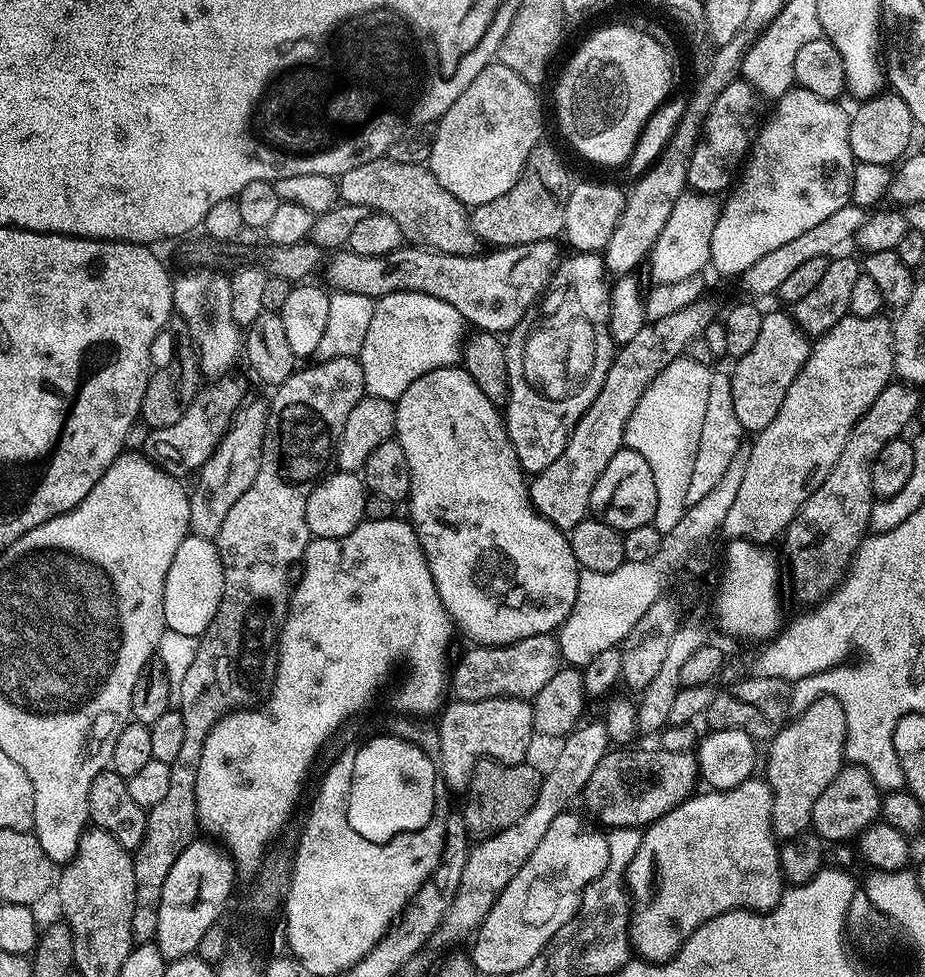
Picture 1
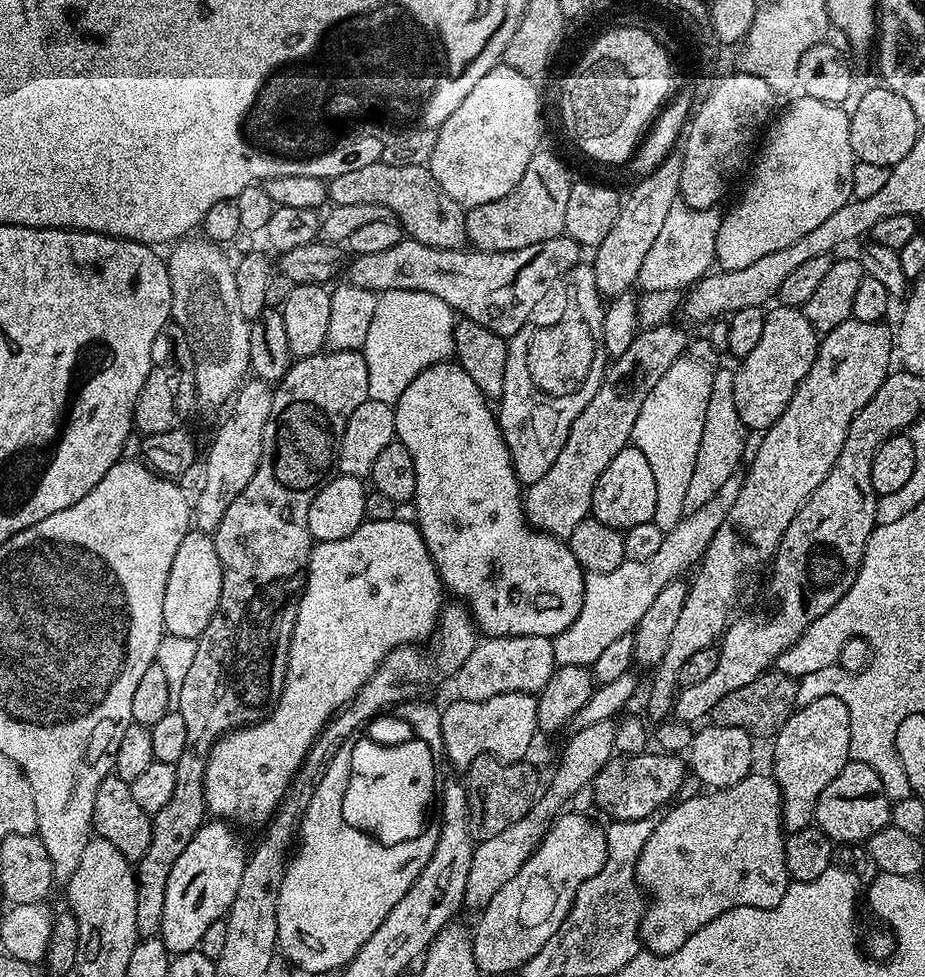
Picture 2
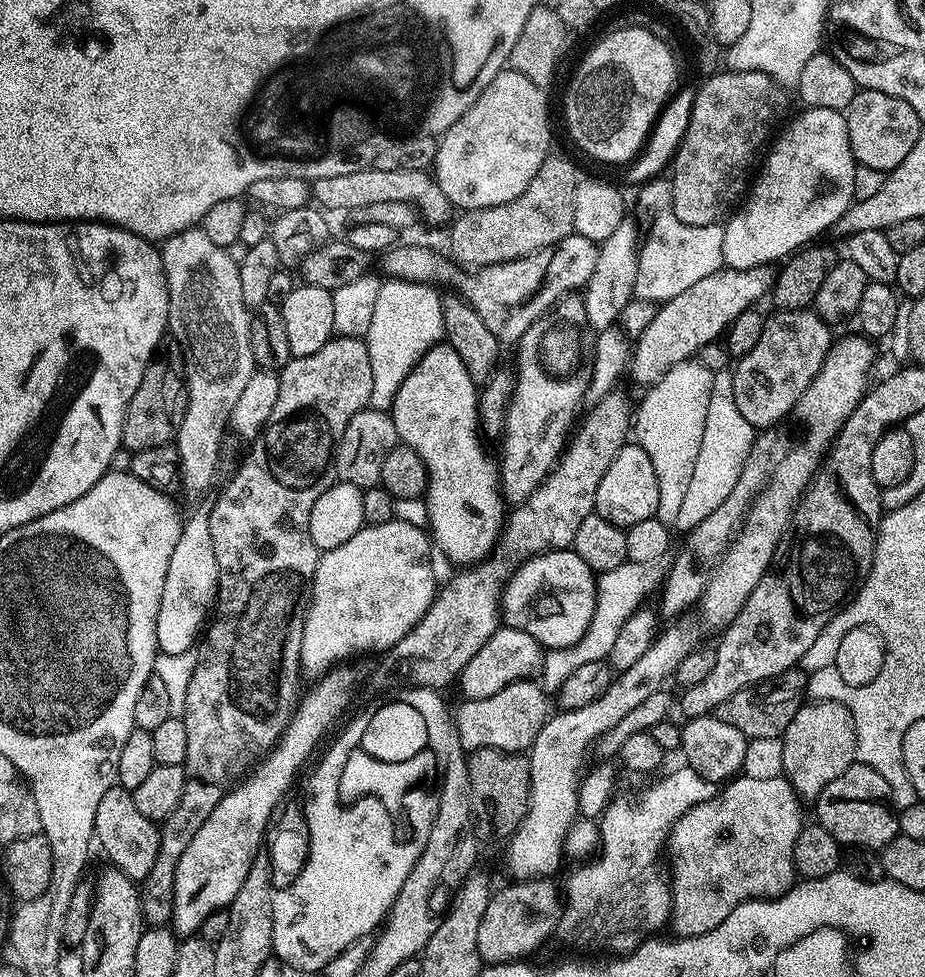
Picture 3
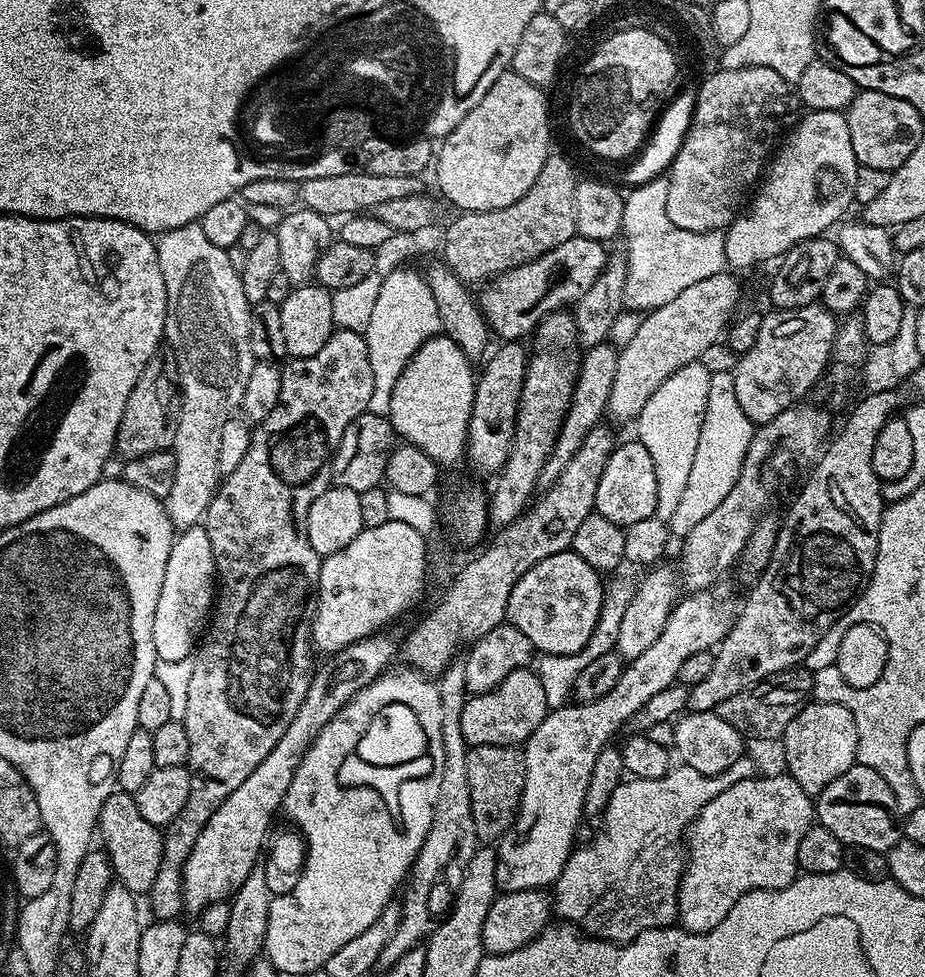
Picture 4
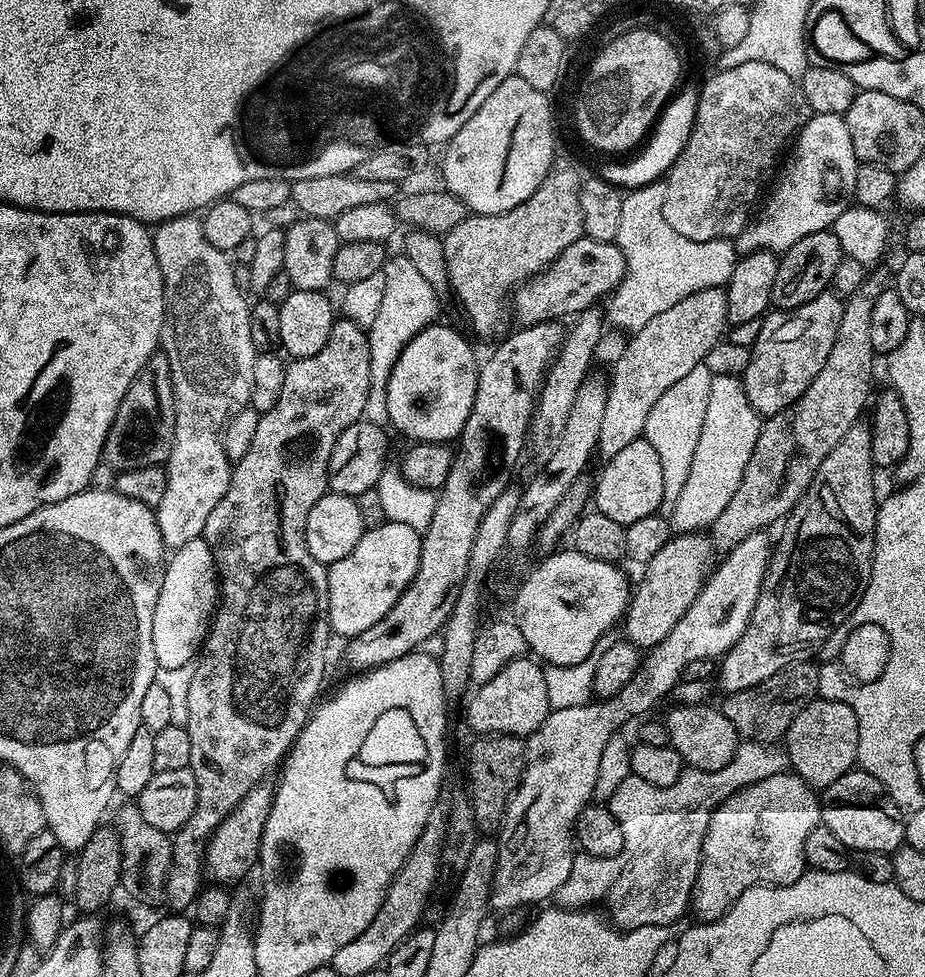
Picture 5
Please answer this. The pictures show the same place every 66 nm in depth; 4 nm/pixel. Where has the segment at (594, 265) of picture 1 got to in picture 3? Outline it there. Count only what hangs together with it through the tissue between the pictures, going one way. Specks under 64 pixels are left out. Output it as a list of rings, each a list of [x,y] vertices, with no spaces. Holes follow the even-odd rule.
[[[539,323],[532,324],[518,341],[514,391],[508,402],[508,415],[504,418],[504,457],[499,457],[498,467],[502,495],[512,506],[524,504],[556,467],[577,419],[576,411],[582,408],[584,392],[588,389],[588,381],[584,378],[540,380],[540,356],[545,368],[556,376],[568,375],[580,362],[580,332],[574,325],[552,324],[541,336],[540,327]]]

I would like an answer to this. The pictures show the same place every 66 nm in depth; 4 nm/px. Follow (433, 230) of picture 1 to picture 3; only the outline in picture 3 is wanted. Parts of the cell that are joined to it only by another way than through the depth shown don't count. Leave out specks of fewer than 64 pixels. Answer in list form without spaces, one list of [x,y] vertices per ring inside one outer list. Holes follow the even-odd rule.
[[[373,166],[354,170],[354,174],[334,174],[334,178],[322,178],[315,181],[311,189],[312,200],[329,213],[351,214],[358,206],[367,206],[373,202],[404,202],[416,209],[423,223],[425,220],[428,224],[447,225],[454,216],[451,202],[446,194],[442,194],[435,175],[428,170],[382,170]]]

